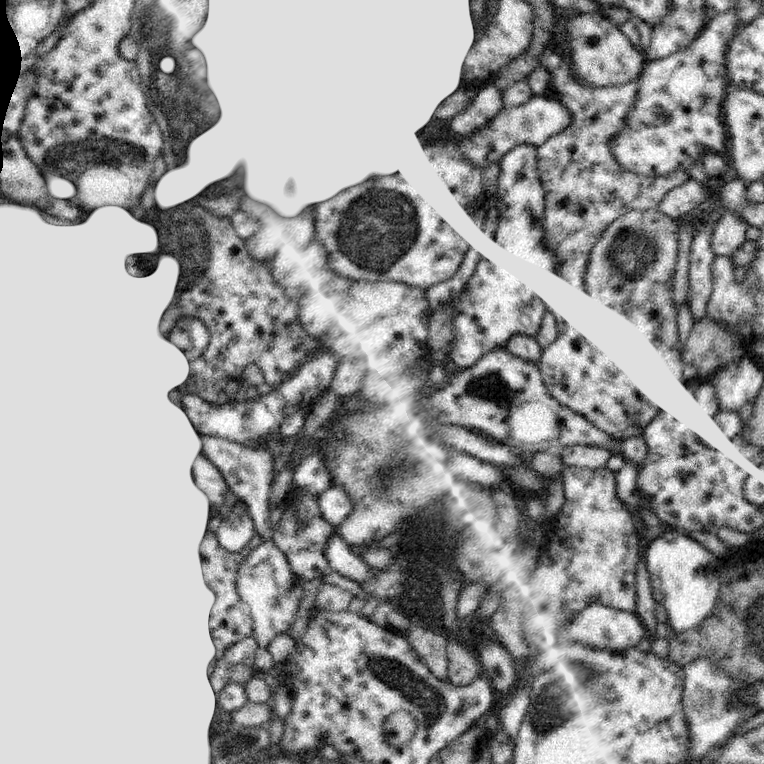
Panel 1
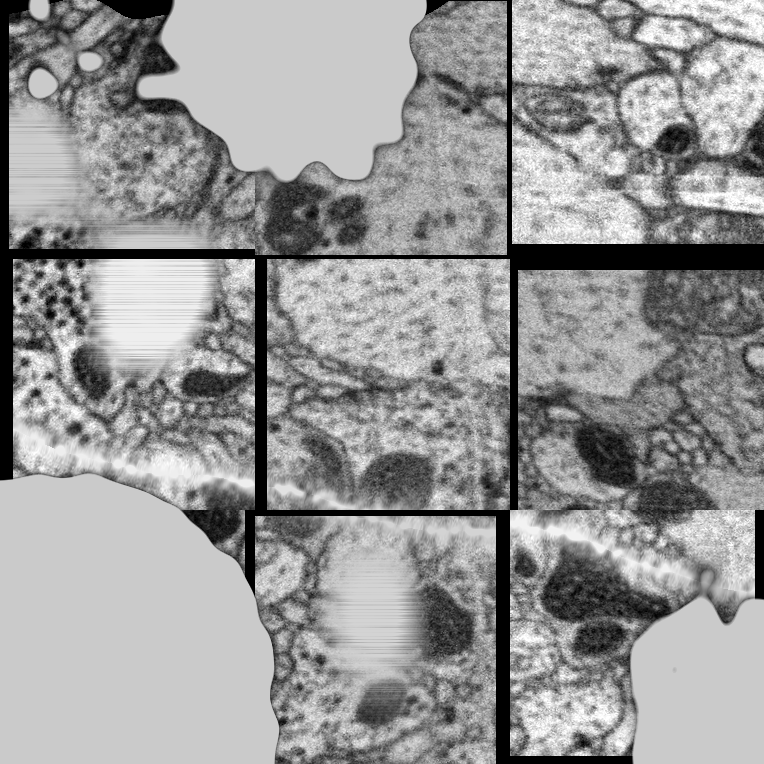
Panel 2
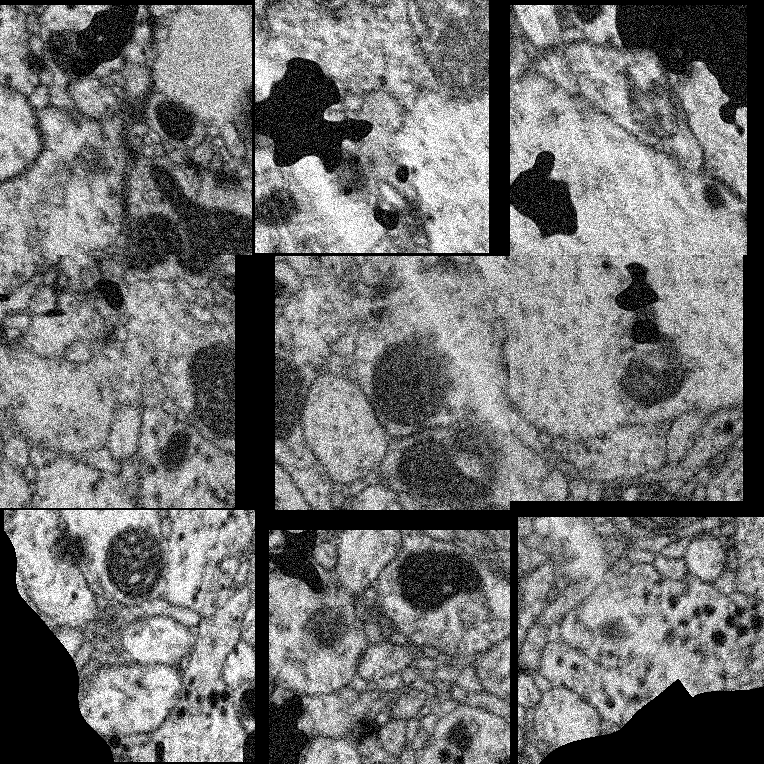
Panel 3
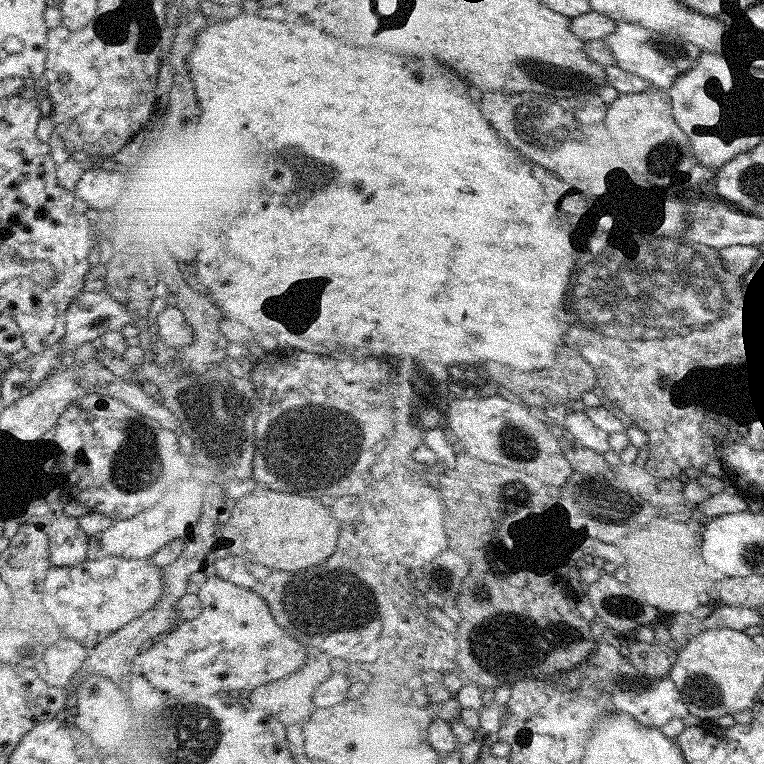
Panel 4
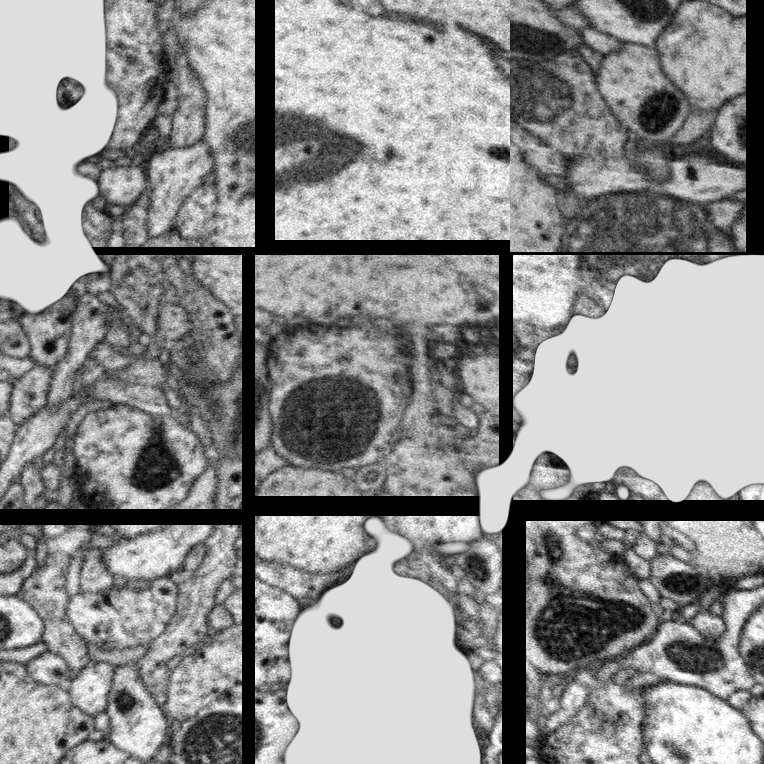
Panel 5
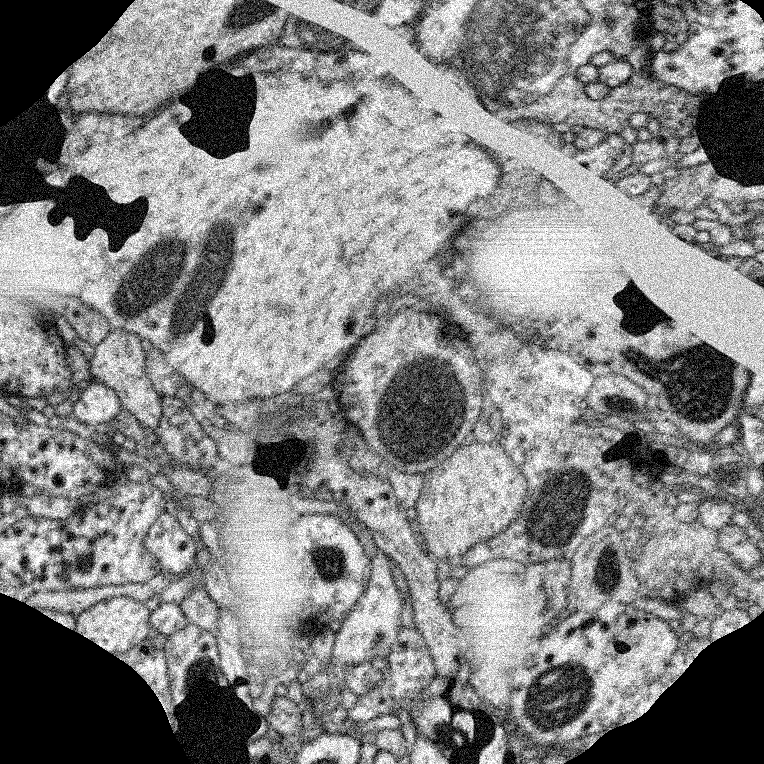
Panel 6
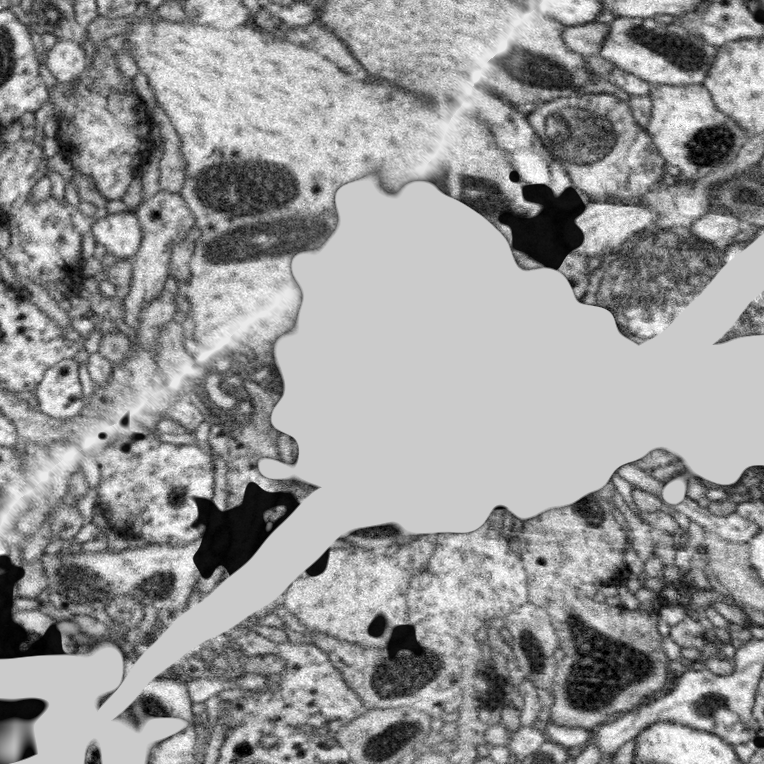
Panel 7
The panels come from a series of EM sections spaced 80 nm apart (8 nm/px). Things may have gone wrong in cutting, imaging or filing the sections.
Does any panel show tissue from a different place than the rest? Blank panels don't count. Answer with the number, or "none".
1

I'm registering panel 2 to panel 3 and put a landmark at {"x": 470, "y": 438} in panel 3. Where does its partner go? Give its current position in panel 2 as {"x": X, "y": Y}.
{"x": 320, "y": 452}

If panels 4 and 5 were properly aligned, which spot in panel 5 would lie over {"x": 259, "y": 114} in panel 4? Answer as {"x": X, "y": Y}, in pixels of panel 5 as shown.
{"x": 286, "y": 89}

